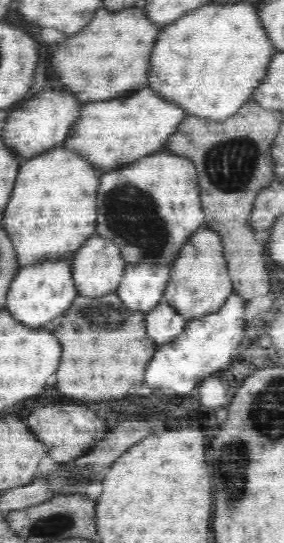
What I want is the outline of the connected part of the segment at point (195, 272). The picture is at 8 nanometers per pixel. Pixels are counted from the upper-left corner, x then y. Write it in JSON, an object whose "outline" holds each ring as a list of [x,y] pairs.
{"outline":[[[199,228],[183,244],[177,259],[170,263],[170,279],[160,303],[167,303],[187,320],[200,318],[217,311],[234,293],[228,263],[224,256],[221,236],[211,228]]]}

